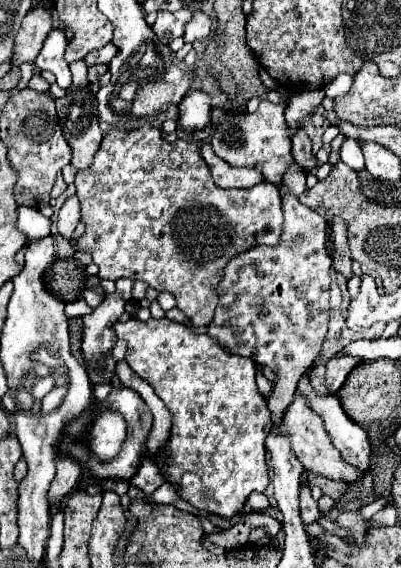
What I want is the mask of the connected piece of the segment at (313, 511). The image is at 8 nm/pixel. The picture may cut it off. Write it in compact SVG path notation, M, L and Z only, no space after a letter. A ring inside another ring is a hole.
M303 485L303 487L301 487L299 499L301 499L301 519L303 519L303 525L315 523L315 521L321 517L321 513L319 513L319 509L317 509L317 501L311 497L309 485Z

